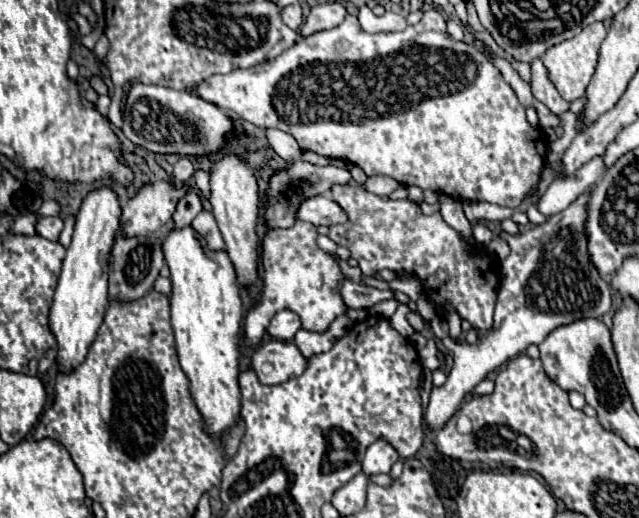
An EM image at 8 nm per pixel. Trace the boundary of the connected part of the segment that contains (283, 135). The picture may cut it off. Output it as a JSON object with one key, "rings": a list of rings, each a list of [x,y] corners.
{"rings":[[[269,130],[269,132],[267,132],[267,140],[269,140],[271,148],[273,148],[283,160],[299,160],[299,158],[301,158],[301,148],[297,148],[297,142],[295,142],[293,136],[289,136],[287,132]]]}

